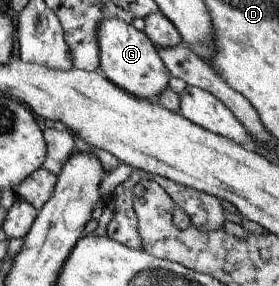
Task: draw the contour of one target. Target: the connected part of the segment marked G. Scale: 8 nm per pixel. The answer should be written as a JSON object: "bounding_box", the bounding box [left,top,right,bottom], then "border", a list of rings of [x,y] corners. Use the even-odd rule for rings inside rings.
{"bounding_box":[98,18,170,101],"border":[[[121,18],[104,20],[98,28],[98,47],[100,50],[100,69],[104,77],[123,92],[140,100],[158,101],[158,95],[168,87],[170,75],[160,57],[156,45],[143,32]]]}

